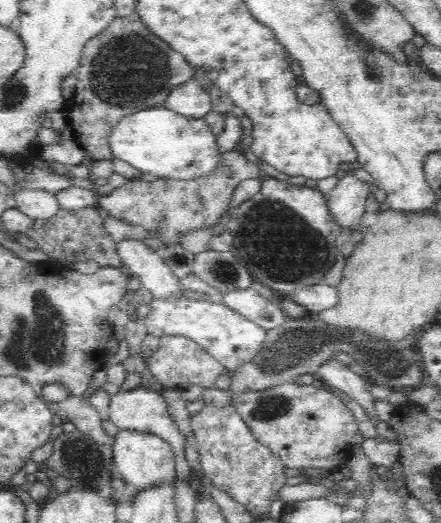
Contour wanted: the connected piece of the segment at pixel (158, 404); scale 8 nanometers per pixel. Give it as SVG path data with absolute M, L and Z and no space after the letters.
M141 387L132 390L121 389L110 399L107 418L120 430L153 434L167 440L167 443L170 443L173 448L176 457L176 478L185 480L188 483L188 477L193 475L184 454L184 449L188 444L185 443L185 436L177 429L177 424L173 422L171 414L167 410L166 399L157 387L152 389Z

